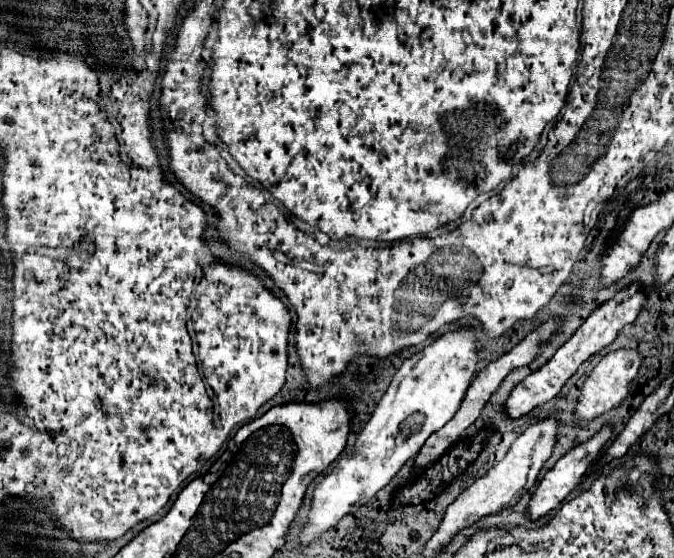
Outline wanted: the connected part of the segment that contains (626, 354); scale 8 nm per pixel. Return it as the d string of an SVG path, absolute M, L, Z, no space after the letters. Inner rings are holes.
M616 349L608 355L602 357L602 361L594 367L594 371L590 373L590 377L584 383L580 401L576 405L576 417L574 423L584 423L594 419L596 415L620 405L620 401L628 395L628 385L630 381L636 377L638 369L642 365L642 355L636 349Z

